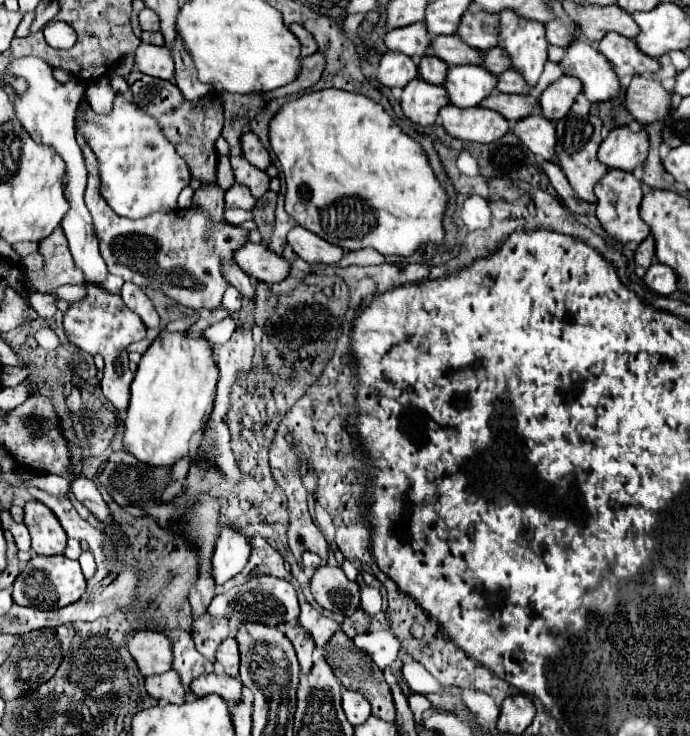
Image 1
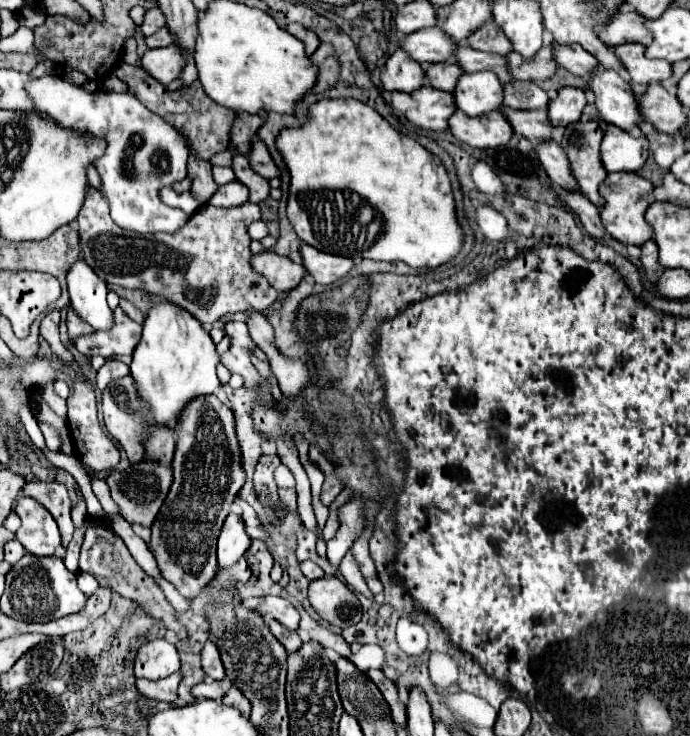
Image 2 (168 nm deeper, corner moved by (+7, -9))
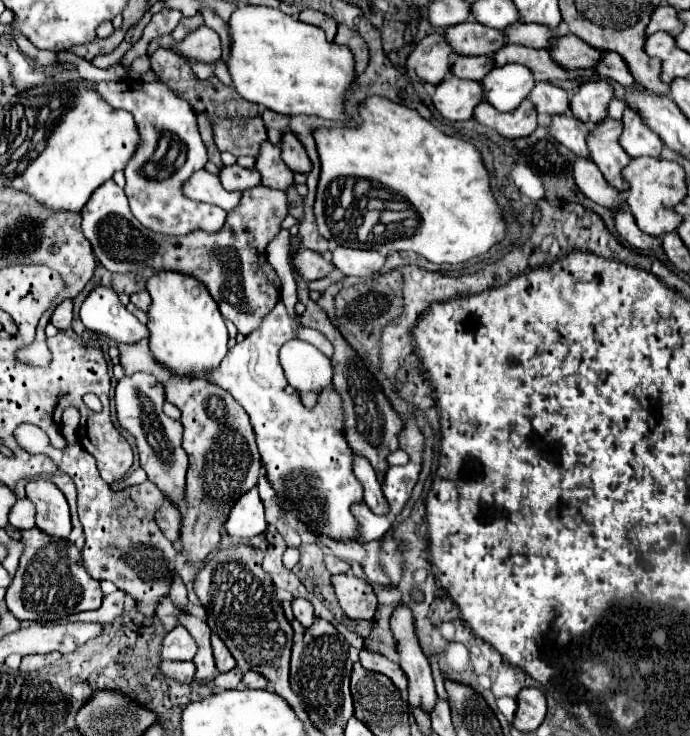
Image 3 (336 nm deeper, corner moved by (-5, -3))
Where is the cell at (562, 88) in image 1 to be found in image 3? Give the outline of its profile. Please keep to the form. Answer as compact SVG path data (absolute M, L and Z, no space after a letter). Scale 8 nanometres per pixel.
M588 81L582 83L574 95L570 109L584 123L600 123L608 115L608 105L614 97L614 89L608 81Z

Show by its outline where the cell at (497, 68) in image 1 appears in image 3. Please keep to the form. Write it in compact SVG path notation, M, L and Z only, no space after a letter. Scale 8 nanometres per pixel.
M568 33L558 39L558 43L550 49L552 57L568 69L592 69L604 57L604 53L596 47L590 47L580 37Z

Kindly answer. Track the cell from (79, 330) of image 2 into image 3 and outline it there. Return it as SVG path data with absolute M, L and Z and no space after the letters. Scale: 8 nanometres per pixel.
M140 341L138 345L118 345L120 349L120 365L124 375L130 377L136 371L156 375L160 383L164 383L166 401L176 405L182 411L184 437L182 447L188 453L190 467L186 477L186 499L188 509L182 513L182 533L180 541L188 561L204 559L222 537L220 529L228 519L228 513L236 499L244 495L258 481L260 471L260 453L254 441L254 431L248 419L248 413L232 399L232 395L206 379L172 379L148 349L148 341Z

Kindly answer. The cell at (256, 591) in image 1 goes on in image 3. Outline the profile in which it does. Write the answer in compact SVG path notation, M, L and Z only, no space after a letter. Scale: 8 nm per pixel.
M294 599L292 601L292 609L294 609L294 617L304 627L310 627L314 623L314 607L312 607L310 601L306 601L306 599Z

